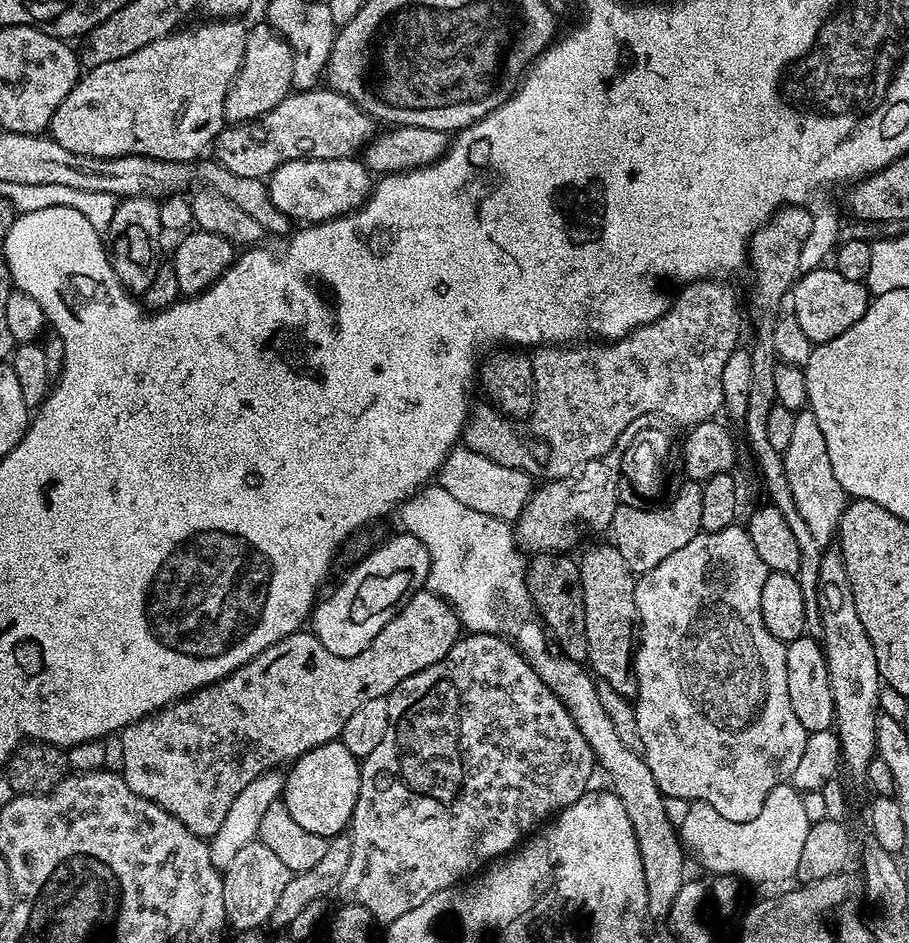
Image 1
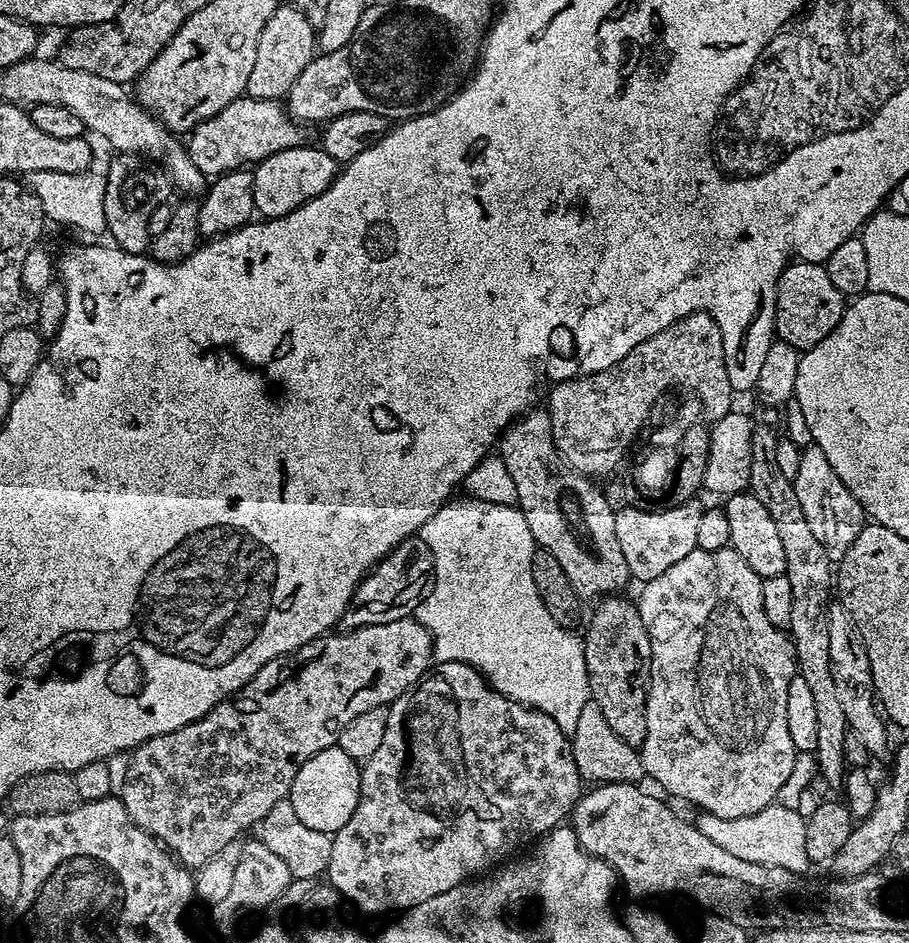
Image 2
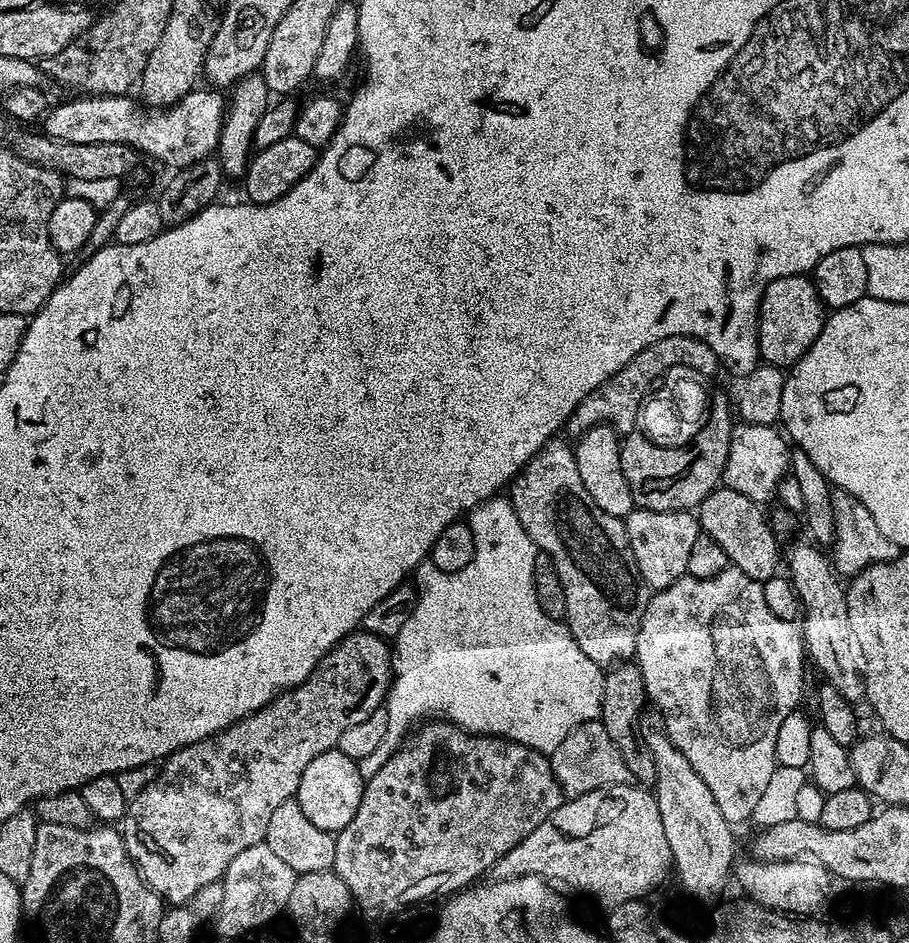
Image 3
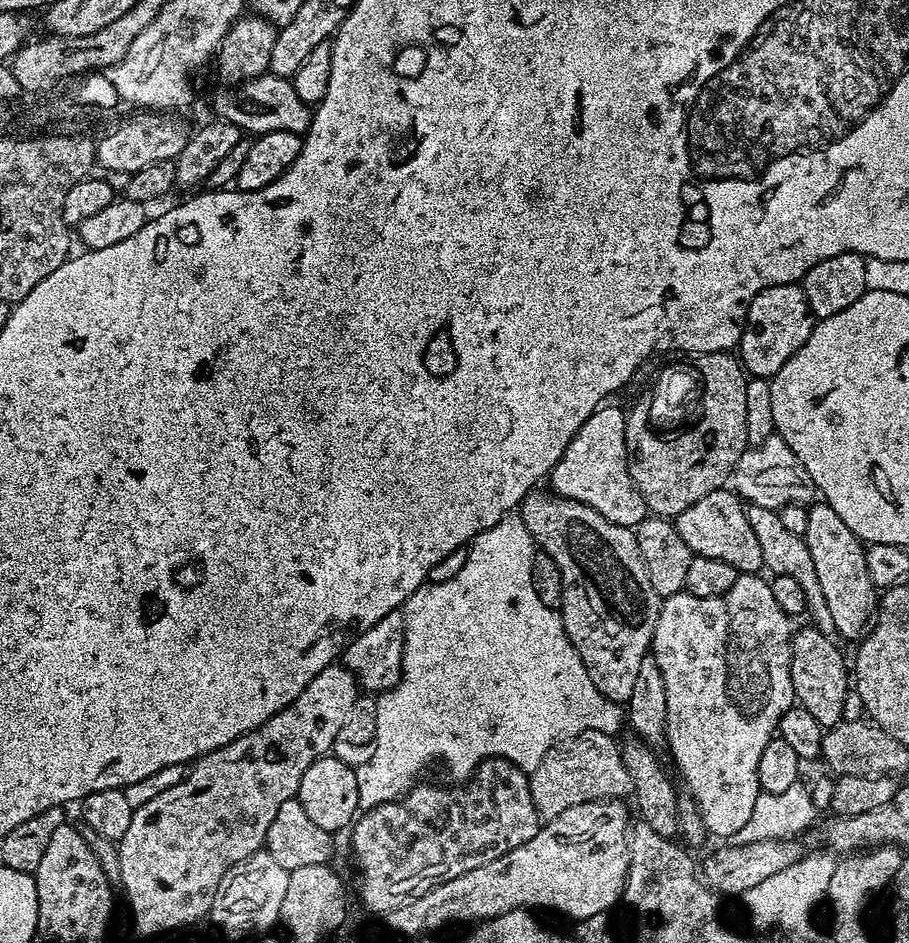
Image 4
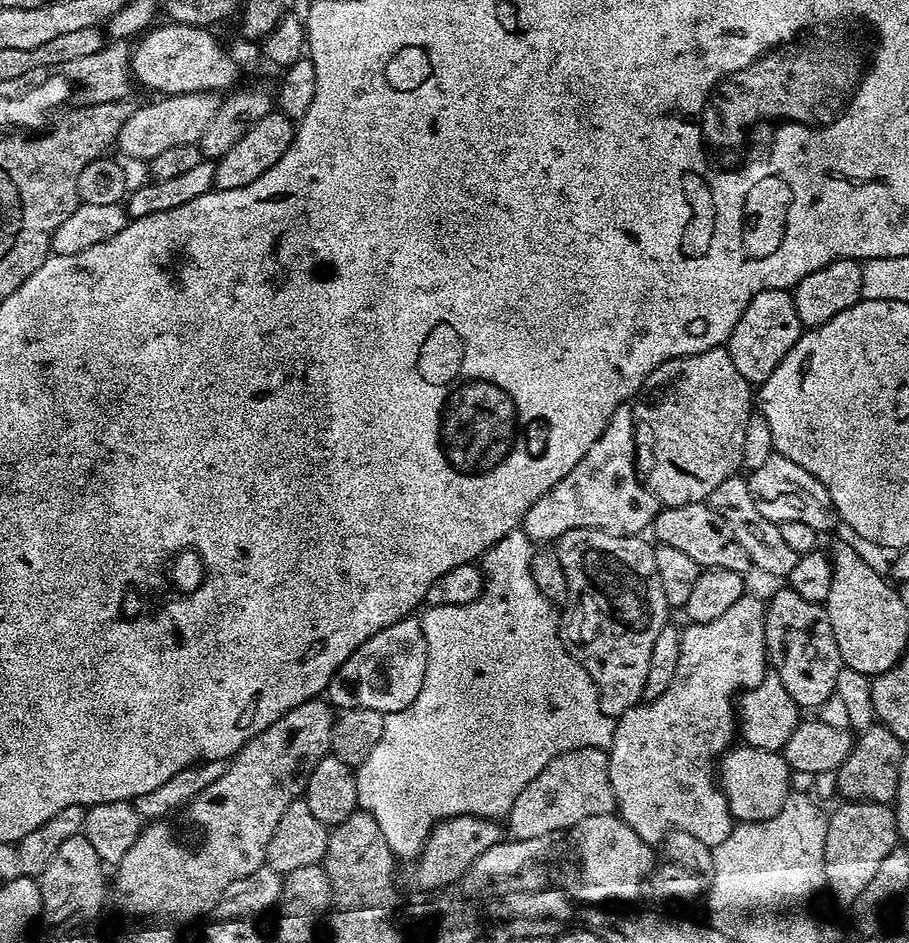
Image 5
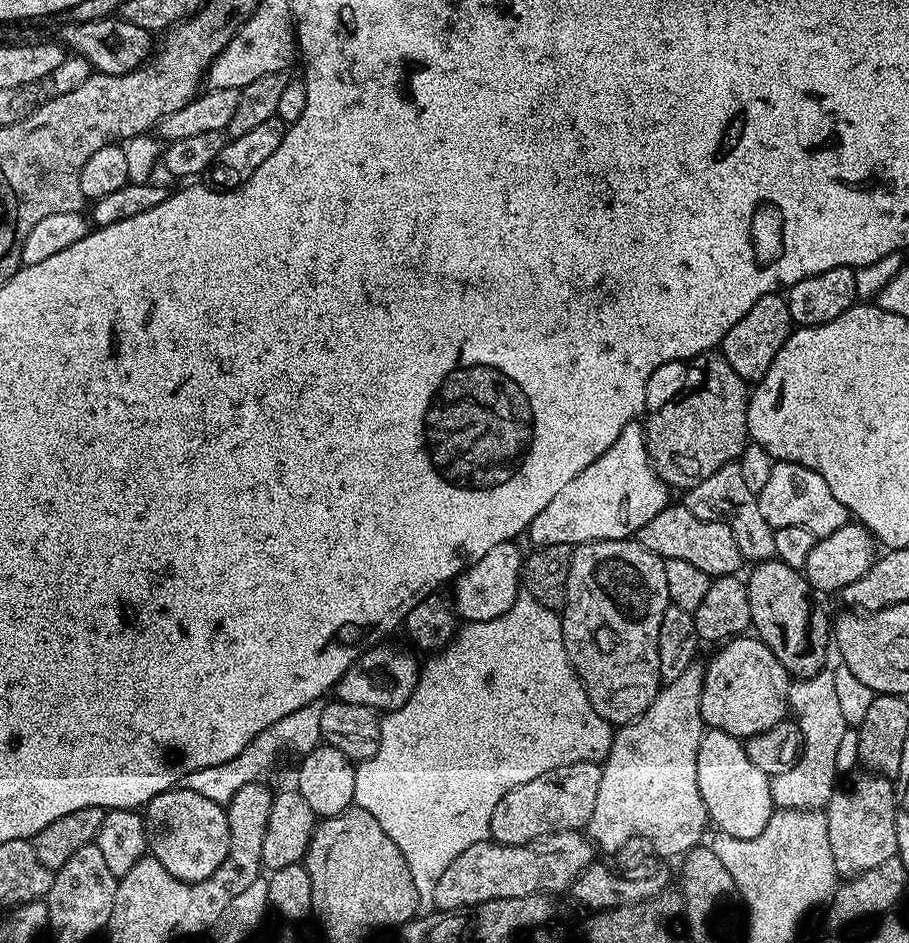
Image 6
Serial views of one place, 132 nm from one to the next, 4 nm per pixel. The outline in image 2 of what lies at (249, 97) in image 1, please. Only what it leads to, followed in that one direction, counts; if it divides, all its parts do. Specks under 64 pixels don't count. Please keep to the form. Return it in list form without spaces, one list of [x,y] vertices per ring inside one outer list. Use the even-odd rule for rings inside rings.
[[[281,3],[266,18],[258,42],[258,54],[254,58],[254,67],[250,69],[250,82],[247,95],[254,99],[272,99],[283,101],[288,95],[290,86],[298,79],[298,74],[306,70],[318,48],[318,32],[308,13],[299,12],[291,3]]]

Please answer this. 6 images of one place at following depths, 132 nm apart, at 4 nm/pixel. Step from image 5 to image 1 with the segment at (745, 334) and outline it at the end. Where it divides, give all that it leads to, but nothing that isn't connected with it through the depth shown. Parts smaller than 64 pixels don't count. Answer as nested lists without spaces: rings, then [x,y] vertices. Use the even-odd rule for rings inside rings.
[[[812,266],[796,280],[791,287],[790,302],[792,300],[791,315],[796,317],[798,326],[806,338],[812,340],[813,345],[830,342],[830,338],[838,338],[838,334],[850,330],[862,314],[866,314],[870,303],[870,293],[861,282],[850,282],[850,278],[842,278],[835,267]]]

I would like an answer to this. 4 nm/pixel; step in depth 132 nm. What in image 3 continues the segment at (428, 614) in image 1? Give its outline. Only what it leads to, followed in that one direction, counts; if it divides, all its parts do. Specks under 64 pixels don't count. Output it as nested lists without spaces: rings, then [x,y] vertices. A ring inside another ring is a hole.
[[[357,630],[338,641],[298,687],[281,692],[253,716],[165,756],[156,780],[130,801],[122,821],[124,845],[144,883],[175,906],[192,900],[202,886],[223,881],[230,862],[234,862],[242,850],[264,843],[270,814],[274,814],[282,802],[295,797],[298,782],[302,782],[302,770],[306,770],[318,754],[333,751],[346,729],[370,718],[374,710],[381,708],[391,686],[389,641],[372,632]]]

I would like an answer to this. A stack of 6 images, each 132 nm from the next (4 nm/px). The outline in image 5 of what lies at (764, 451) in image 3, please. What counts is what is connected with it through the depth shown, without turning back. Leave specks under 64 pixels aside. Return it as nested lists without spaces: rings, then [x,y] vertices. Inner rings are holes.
[[[779,454],[766,458],[763,466],[751,469],[747,481],[758,510],[762,510],[767,520],[777,521],[784,526],[805,524],[816,532],[828,532],[838,524],[836,510],[832,507],[832,499],[826,486],[822,486],[822,482],[814,478],[814,474],[802,470],[798,462],[790,462],[790,458]]]

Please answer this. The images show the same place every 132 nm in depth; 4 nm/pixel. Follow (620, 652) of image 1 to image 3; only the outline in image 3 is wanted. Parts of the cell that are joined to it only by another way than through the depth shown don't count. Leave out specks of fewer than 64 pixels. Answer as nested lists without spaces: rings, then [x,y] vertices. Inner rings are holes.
[[[621,662],[605,675],[599,721],[606,734],[610,734],[610,742],[618,746],[618,754],[626,758],[626,766],[630,766],[632,780],[640,786],[655,785],[654,758],[642,736],[642,716],[648,703],[648,691],[642,682],[642,670],[636,663]]]

